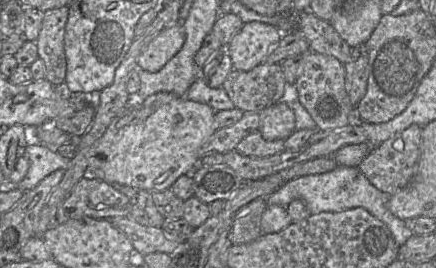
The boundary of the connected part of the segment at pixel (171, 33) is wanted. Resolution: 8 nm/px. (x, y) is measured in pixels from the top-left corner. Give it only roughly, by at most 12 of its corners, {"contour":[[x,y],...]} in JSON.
{"contour":[[181,23],[166,28],[139,54],[137,65],[158,72],[180,51]]}

